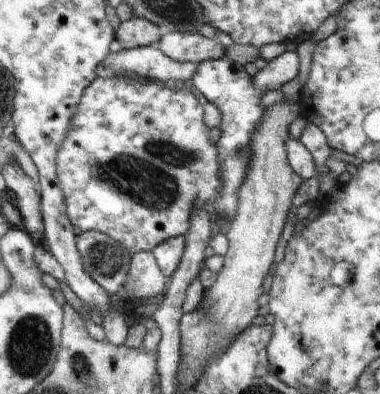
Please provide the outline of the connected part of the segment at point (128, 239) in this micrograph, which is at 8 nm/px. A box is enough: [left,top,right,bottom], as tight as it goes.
[59,74,221,254]

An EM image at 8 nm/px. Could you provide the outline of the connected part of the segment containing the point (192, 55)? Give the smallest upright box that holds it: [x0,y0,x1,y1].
[156,31,226,64]

